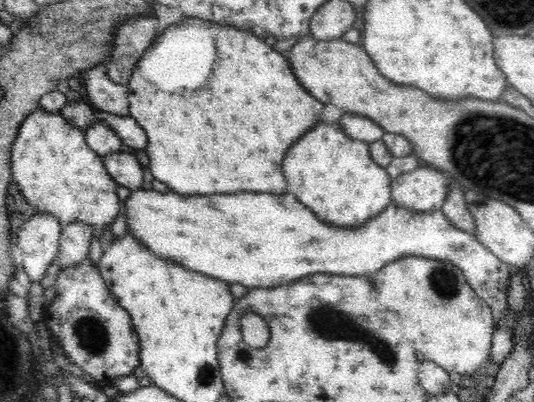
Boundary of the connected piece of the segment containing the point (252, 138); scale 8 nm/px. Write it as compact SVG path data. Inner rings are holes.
M185 18L176 24L170 25L163 34L156 39L156 41L145 51L141 56L141 59L135 65L135 69L132 71L131 79L127 85L128 100L130 101L130 116L137 120L137 123L146 131L146 149L145 152L148 155L148 166L150 167L149 176L165 183L167 187L173 192L177 192L181 195L211 195L211 193L239 193L239 191L251 191L251 193L285 193L287 191L287 181L283 177L283 171L281 171L281 165L283 165L283 159L287 155L287 151L293 147L293 143L297 143L307 131L311 131L317 123L319 123L319 117L323 113L323 103L317 101L295 77L290 61L286 58L284 53L277 52L272 46L272 41L257 37L250 31L243 31L230 25L221 25L213 21L199 19L199 18ZM189 33L213 33L213 39L215 39L215 61L213 61L213 69L211 69L211 75L207 79L205 85L199 85L197 89L177 89L177 91L165 91L163 87L159 87L157 83L153 83L153 79L149 77L149 65L159 65L159 63L167 61L173 61L179 53L179 57L185 57L185 51L187 51L187 37Z

